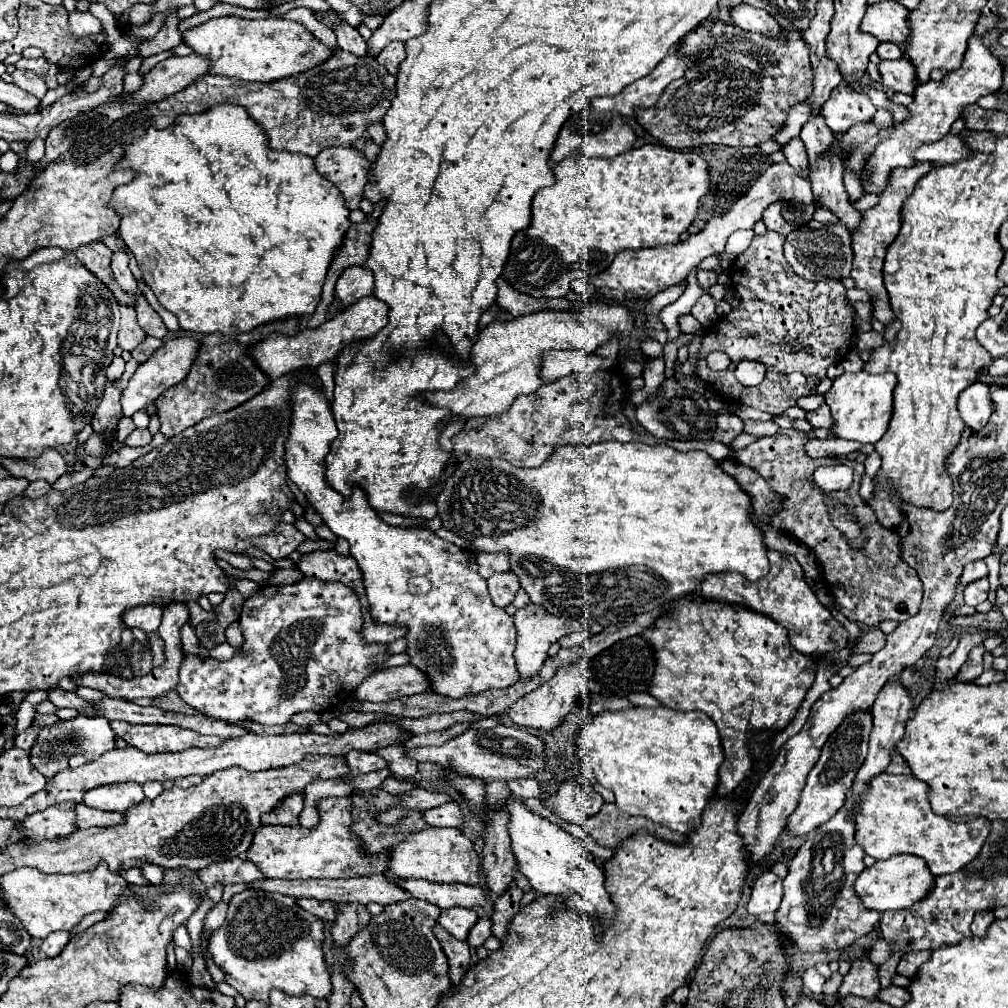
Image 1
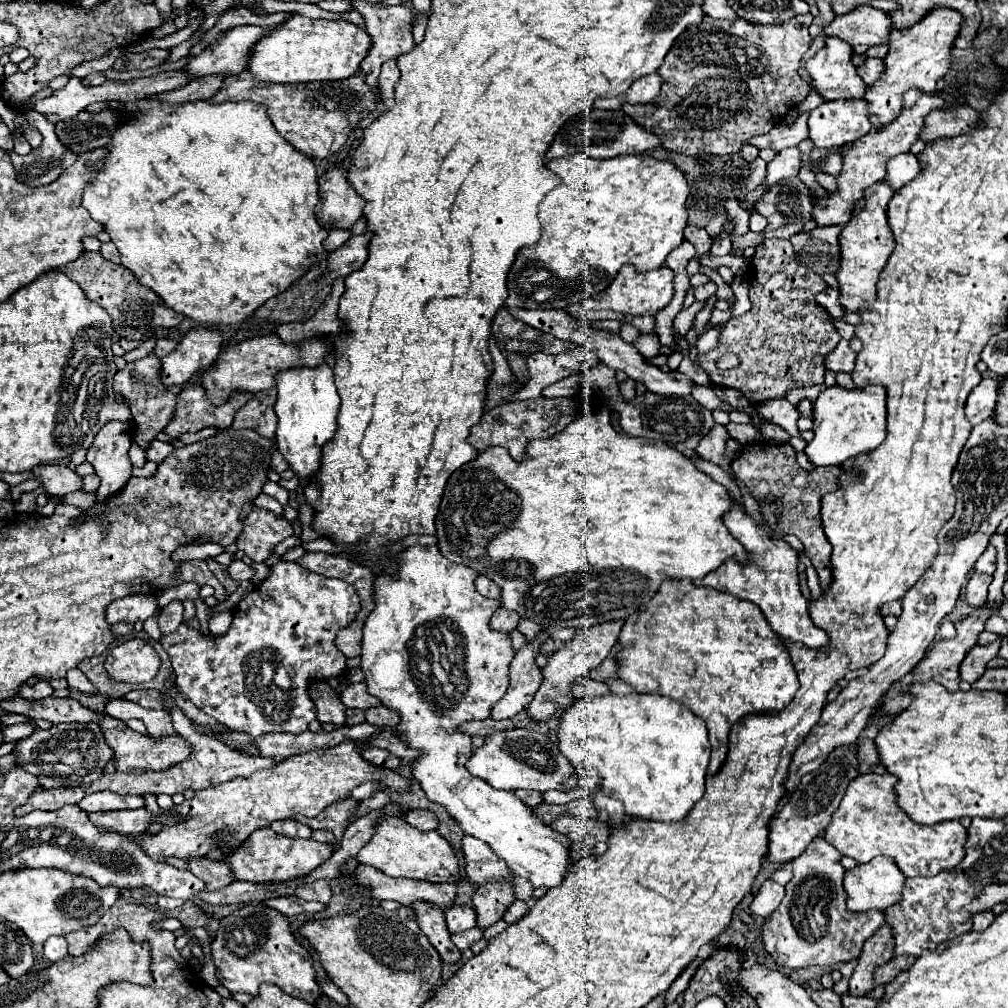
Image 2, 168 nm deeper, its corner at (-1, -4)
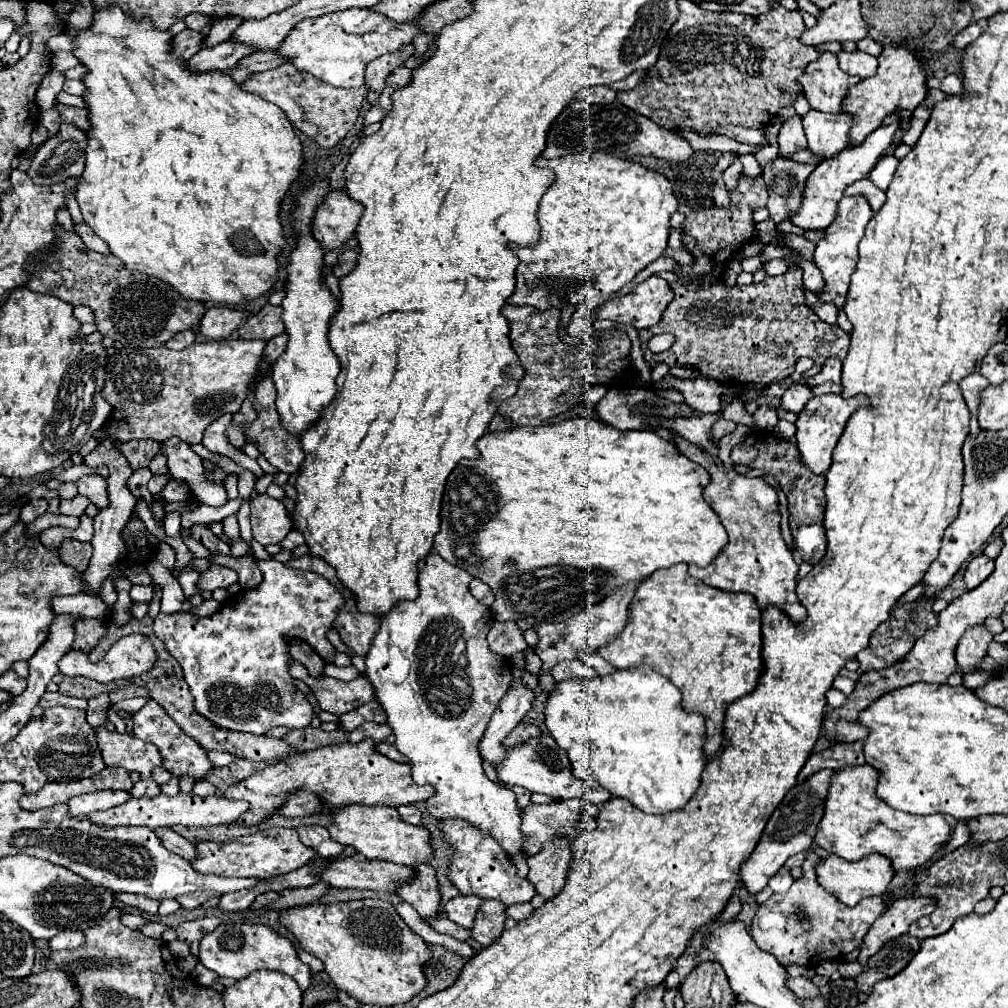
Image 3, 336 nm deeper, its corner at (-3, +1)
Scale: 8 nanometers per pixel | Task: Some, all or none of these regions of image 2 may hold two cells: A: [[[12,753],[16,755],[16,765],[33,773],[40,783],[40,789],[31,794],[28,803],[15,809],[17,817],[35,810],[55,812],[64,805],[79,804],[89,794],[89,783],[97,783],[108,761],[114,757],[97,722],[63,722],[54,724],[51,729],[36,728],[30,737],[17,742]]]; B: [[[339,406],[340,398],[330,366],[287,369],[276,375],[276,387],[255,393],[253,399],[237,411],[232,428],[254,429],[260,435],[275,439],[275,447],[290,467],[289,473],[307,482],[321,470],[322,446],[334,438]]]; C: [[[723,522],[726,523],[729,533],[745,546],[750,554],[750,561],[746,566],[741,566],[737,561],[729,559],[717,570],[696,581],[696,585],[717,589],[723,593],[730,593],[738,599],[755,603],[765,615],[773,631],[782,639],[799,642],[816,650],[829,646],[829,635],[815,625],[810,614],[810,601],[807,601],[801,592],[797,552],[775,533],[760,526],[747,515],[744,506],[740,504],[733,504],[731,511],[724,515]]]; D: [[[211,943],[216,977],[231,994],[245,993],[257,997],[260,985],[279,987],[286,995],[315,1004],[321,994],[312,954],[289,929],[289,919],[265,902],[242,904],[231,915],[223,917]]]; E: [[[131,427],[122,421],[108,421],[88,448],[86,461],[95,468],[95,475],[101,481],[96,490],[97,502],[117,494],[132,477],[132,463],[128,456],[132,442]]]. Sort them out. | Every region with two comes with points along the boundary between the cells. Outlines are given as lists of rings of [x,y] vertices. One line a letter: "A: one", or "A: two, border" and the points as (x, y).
A: two, border (87, 787), (83, 785), (61, 785), (53, 788), (40, 788)
B: two, border (276, 387), (274, 413), (277, 417), (277, 425), (274, 432), (275, 438)
C: one
D: one
E: one

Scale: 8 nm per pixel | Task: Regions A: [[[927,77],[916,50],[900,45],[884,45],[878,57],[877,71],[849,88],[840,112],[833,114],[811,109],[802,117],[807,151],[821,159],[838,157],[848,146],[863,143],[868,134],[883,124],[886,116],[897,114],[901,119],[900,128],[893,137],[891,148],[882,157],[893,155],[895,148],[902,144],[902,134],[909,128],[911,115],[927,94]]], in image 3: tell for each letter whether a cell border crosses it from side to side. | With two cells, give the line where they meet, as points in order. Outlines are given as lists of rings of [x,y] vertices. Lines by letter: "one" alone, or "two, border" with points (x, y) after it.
A: two, border (839, 112), (846, 113), (851, 117), (851, 125), (847, 130), (847, 141), (850, 145)

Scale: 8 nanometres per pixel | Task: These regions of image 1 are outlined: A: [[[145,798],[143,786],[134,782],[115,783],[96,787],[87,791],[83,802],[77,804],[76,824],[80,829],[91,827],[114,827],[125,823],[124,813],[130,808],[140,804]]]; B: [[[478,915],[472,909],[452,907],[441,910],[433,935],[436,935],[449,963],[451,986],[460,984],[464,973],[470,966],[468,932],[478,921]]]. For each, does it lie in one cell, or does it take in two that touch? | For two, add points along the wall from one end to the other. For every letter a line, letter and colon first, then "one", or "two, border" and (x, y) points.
A: two, border (82, 802), (93, 808), (123, 813)
B: two, border (436, 922), (455, 938), (464, 940)

